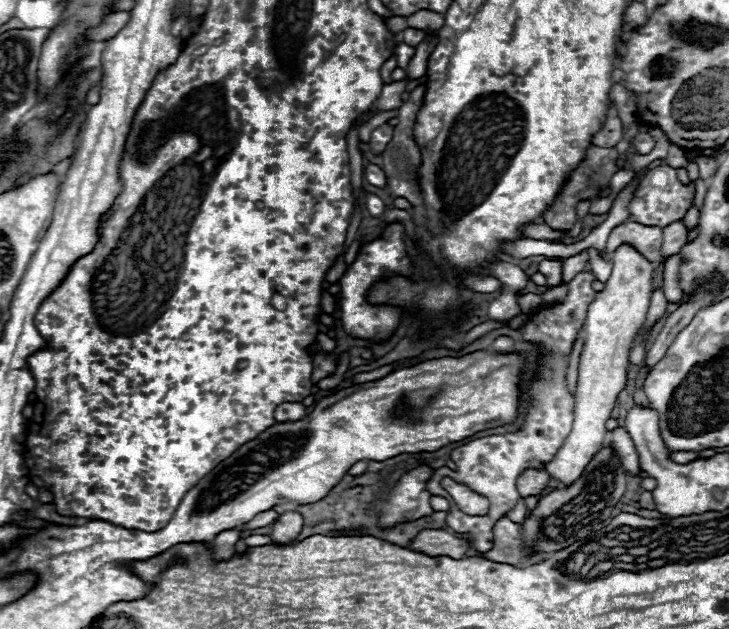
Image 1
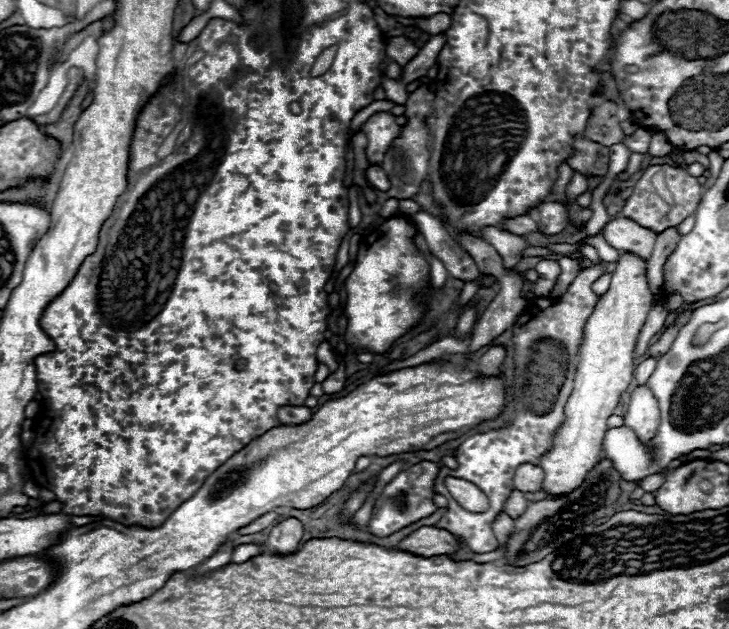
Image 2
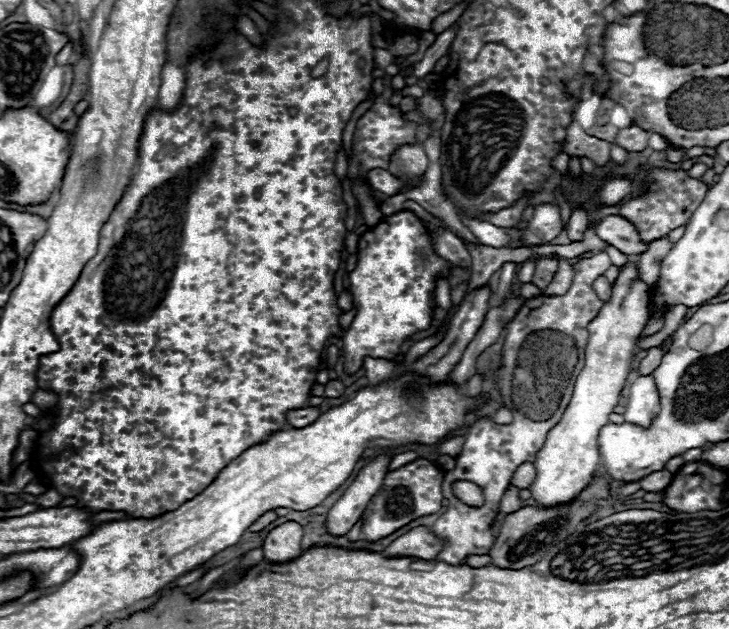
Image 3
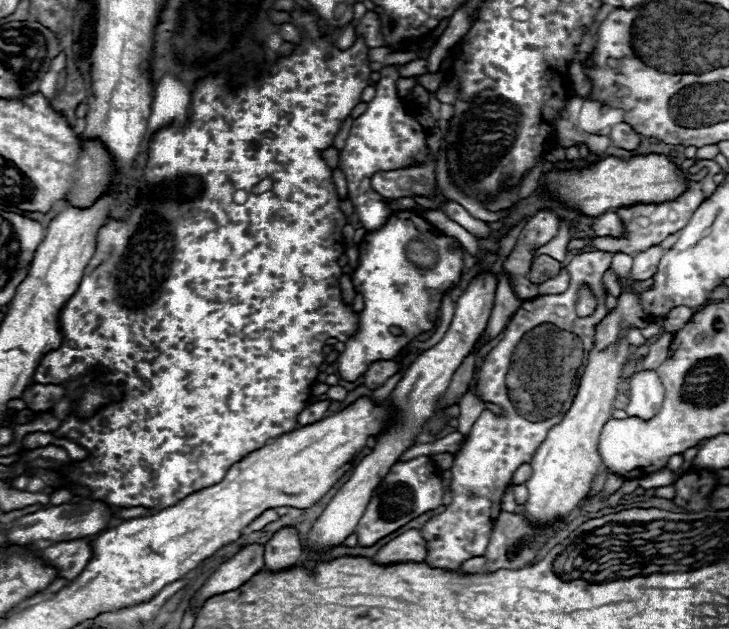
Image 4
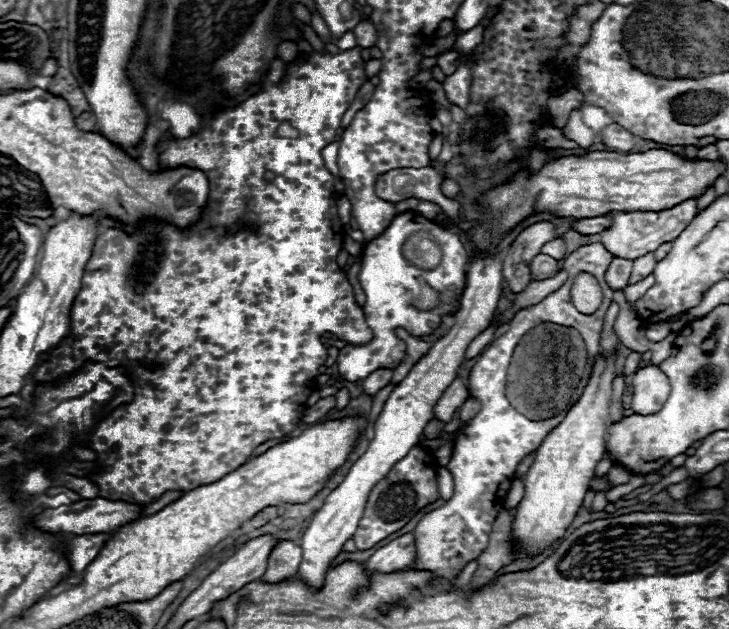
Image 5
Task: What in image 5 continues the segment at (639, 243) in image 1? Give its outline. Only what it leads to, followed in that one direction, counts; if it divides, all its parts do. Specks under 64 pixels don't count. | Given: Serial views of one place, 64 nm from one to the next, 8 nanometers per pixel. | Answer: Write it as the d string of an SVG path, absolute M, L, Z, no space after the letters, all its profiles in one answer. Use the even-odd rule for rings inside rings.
M606 214L606 216L598 216L598 218L580 218L580 220L574 220L570 224L570 228L580 232L580 234L600 234L610 224L612 224L612 214Z

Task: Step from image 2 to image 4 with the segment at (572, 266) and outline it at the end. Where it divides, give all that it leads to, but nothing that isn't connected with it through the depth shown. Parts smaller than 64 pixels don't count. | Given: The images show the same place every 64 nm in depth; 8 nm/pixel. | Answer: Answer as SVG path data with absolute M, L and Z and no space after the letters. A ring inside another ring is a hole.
M566 268L560 270L560 274L556 278L550 278L542 284L538 284L538 296L546 296L546 294L558 294L558 292L564 292L570 284L570 274Z

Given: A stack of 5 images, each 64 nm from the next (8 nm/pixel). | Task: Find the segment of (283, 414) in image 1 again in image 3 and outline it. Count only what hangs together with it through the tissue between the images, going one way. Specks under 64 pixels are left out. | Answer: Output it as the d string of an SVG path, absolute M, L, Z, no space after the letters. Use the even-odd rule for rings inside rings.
M308 406L308 408L300 408L300 410L290 410L290 412L286 414L286 420L288 420L294 428L302 428L302 426L312 424L320 414L322 414L320 406Z

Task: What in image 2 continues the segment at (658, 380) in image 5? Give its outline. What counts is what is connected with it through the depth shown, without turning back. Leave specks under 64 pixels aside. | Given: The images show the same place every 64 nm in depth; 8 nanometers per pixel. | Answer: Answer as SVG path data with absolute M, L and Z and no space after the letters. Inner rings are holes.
M636 386L630 396L628 410L624 414L624 426L630 426L642 442L648 442L660 424L660 410L658 400L654 398L652 390L644 386Z

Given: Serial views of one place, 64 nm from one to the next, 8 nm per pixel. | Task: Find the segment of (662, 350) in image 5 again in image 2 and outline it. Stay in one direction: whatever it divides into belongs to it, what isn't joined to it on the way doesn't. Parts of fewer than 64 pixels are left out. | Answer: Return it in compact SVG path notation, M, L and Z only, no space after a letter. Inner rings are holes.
M648 356L648 358L646 358L646 360L644 360L636 370L634 370L634 378L636 378L636 382L638 382L638 384L646 382L646 380L648 380L648 376L654 372L656 364L658 364L658 358Z

